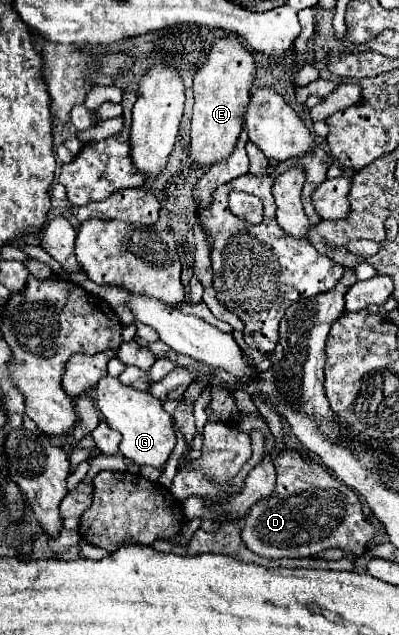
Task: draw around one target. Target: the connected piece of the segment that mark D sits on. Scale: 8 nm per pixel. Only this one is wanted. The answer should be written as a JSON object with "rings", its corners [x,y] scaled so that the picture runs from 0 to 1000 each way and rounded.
{"rings":[[[712,707],[702,720],[687,726],[692,735],[692,773],[662,786],[647,789],[622,814],[617,814],[617,830],[607,833],[607,849],[617,861],[657,877],[672,880],[702,880],[702,877],[787,877],[812,865],[827,861],[852,861],[867,865],[887,874],[907,874],[917,868],[922,852],[937,843],[937,827],[927,827],[912,817],[907,795],[897,780],[867,767],[857,757],[847,757],[817,735],[807,735],[792,726],[767,726],[747,710],[737,707]]]}

